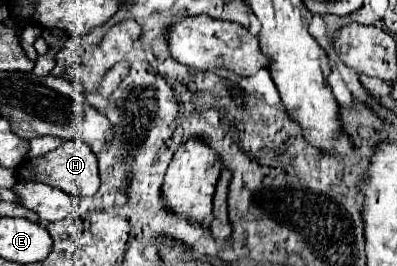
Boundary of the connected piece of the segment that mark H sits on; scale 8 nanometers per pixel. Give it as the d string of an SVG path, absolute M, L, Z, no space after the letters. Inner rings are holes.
M66 140L58 146L58 150L52 150L50 154L44 154L42 160L36 158L38 162L24 162L22 166L18 166L16 176L18 180L32 180L32 182L44 182L48 186L60 188L68 194L76 194L76 196L92 196L98 192L100 186L100 178L98 178L98 158L96 154L90 150L90 146L80 140ZM40 168L44 170L40 176Z

